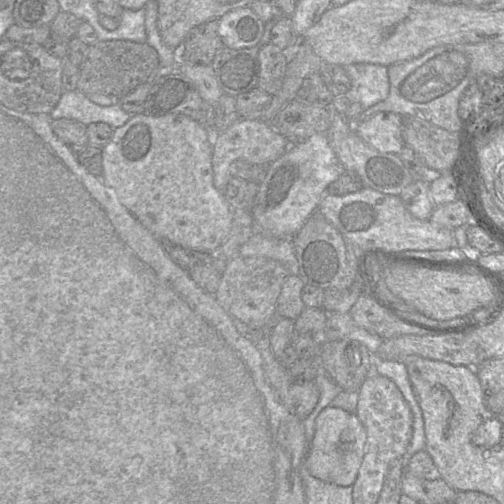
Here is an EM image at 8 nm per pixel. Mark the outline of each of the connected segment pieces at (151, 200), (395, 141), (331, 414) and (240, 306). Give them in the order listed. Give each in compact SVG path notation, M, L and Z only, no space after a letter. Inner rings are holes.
M135 114L132 115L126 124L114 129L111 140L103 147L101 179L104 184L115 190L121 204L123 204L158 239L167 239L183 248L215 254L231 231L234 211L225 199L224 195L214 185L212 146L212 133L197 121L186 115L167 114L164 116L154 117L145 114Z
M380 112L365 121L354 121L355 133L372 148L399 154L404 147L402 117L393 112Z
M327 406L315 422L315 434L308 447L305 466L315 478L337 486L352 486L357 478L366 450L367 433L355 413Z
M239 255L227 263L215 297L233 319L251 328L267 329L277 319L277 301L288 275L288 270L276 260Z

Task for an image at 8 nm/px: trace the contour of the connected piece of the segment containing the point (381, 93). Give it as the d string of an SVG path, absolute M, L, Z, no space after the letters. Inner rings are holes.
M354 63L343 66L351 80L347 98L354 97L364 110L385 100L389 95L388 67L381 64Z

